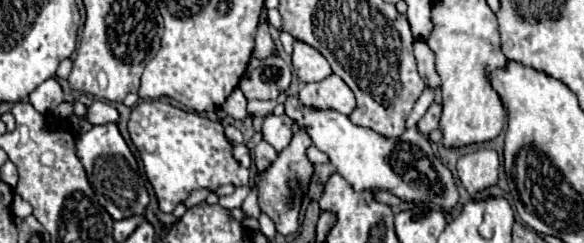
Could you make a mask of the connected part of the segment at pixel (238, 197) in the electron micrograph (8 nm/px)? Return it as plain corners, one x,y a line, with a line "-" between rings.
248,186
236,188
236,192
234,192
232,196
224,196
224,198
220,198
220,204
222,204
224,208
240,208
245,198
248,196
248,192
250,192

